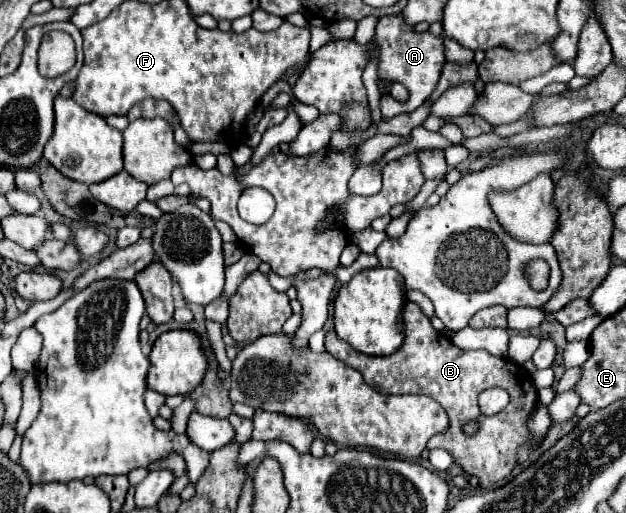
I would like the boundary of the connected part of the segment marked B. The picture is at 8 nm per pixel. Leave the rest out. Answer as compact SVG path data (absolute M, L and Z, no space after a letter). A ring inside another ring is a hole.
M407 302L403 308L403 328L405 328L405 340L401 348L389 356L361 354L353 350L347 342L339 340L333 330L329 330L325 336L325 348L329 354L339 358L347 366L357 368L363 380L381 392L425 394L435 402L439 402L449 416L449 428L441 432L441 436L433 436L427 448L447 450L453 456L453 462L465 474L479 478L479 486L483 490L493 490L497 482L501 482L511 474L511 470L515 468L515 452L529 438L527 420L537 400L537 392L529 370L507 358L497 358L487 350L461 350L453 346L445 334L439 334L431 326L429 318L425 318L419 306L413 302ZM495 386L507 390L511 402L503 412L495 416L485 416L477 406L477 396L483 390ZM469 420L477 422L477 432L471 436L463 432L463 424Z

